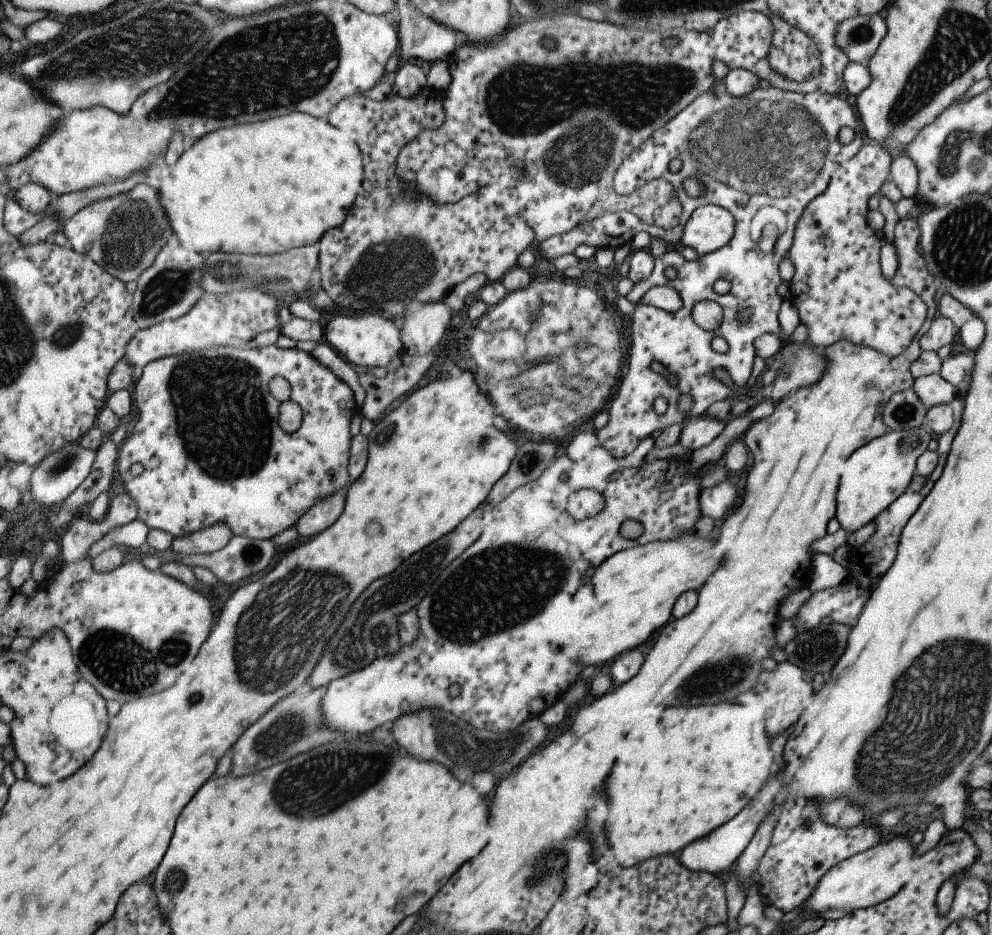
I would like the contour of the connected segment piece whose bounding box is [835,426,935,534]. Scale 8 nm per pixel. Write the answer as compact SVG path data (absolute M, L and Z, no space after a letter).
M924 426L906 431L889 431L865 443L849 456L839 478L835 511L835 518L847 534L875 520L880 512L905 492L917 458L926 451L927 443L934 436Z

